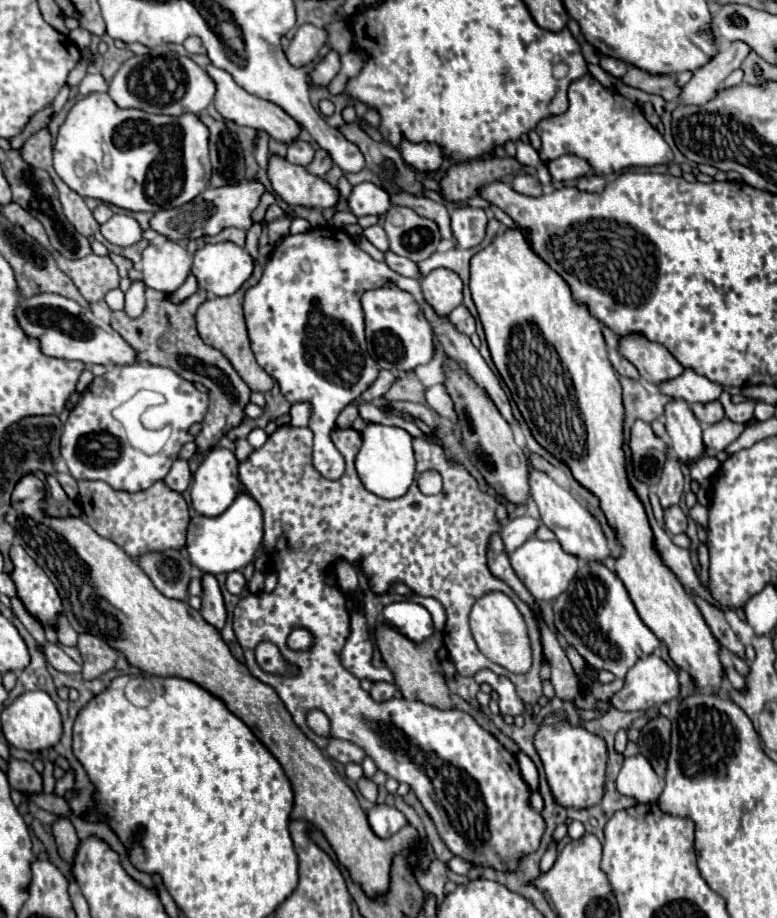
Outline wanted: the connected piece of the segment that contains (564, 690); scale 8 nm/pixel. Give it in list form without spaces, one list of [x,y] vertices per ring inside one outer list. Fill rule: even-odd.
[[[542,626],[540,634],[542,634],[544,656],[550,660],[550,666],[552,666],[550,682],[554,686],[556,696],[560,700],[574,700],[578,694],[578,678],[572,670],[570,660],[566,658],[564,650],[560,648],[560,642],[556,640],[556,636],[546,626]]]

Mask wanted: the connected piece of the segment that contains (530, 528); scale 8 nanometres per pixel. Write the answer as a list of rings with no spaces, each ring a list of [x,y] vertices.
[[[520,516],[520,518],[514,518],[510,520],[502,530],[500,530],[500,536],[502,536],[502,542],[504,542],[504,550],[508,554],[512,554],[518,546],[522,546],[538,528],[538,522],[530,516]]]

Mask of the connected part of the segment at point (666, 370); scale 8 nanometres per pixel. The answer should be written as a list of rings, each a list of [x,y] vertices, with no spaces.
[[[640,336],[620,338],[620,354],[636,366],[646,382],[654,386],[678,378],[684,372],[680,362],[676,362],[676,358],[664,346],[648,342]]]

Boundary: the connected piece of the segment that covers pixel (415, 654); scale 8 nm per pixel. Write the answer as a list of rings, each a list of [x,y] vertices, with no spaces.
[[[384,622],[384,624],[378,624],[374,628],[374,638],[376,638],[376,644],[380,648],[380,654],[382,654],[384,662],[386,662],[386,666],[394,674],[398,690],[402,692],[402,696],[406,700],[418,700],[418,702],[436,706],[440,710],[456,708],[456,710],[464,710],[464,712],[470,712],[470,714],[478,714],[478,710],[474,710],[458,694],[450,692],[450,688],[448,688],[448,684],[446,684],[446,680],[444,680],[444,676],[440,672],[442,668],[440,668],[440,660],[438,660],[438,650],[444,646],[442,632],[436,630],[428,640],[414,642],[414,640],[406,638],[398,628]]]

